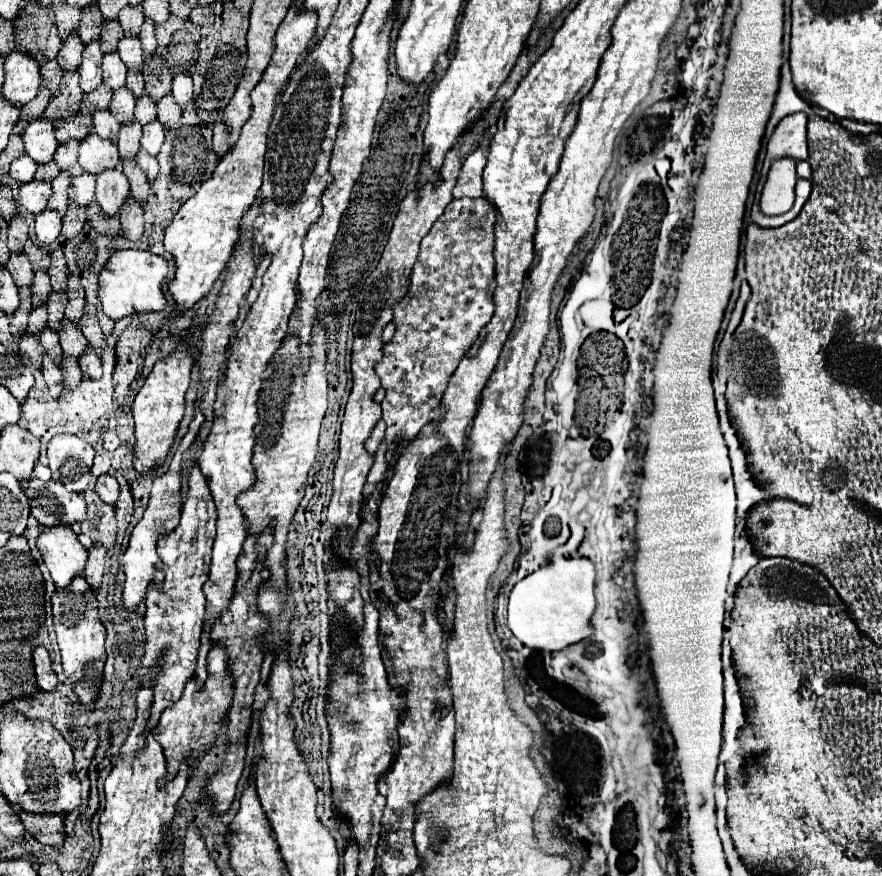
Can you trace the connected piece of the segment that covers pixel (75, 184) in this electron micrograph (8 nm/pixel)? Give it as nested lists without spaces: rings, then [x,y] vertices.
[[[88,173],[74,177],[68,187],[68,199],[78,207],[90,205],[94,201],[94,177]]]

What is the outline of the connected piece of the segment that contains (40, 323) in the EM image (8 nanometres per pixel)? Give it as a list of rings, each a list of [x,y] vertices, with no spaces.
[[[38,307],[30,313],[30,321],[28,321],[28,333],[32,337],[40,337],[42,329],[46,327],[46,307]]]

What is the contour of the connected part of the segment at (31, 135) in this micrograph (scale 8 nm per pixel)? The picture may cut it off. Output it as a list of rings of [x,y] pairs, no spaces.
[[[44,119],[32,121],[22,137],[24,137],[24,153],[32,157],[38,165],[46,165],[54,159],[58,143],[54,137],[54,125],[50,121]]]

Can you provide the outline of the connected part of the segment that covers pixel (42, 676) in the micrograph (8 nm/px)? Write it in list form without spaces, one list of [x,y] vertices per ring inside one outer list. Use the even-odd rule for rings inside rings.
[[[36,647],[34,649],[34,669],[36,669],[38,687],[42,691],[52,693],[56,689],[56,685],[58,685],[58,679],[56,679],[56,673],[52,671],[52,663],[50,663],[46,647]]]

